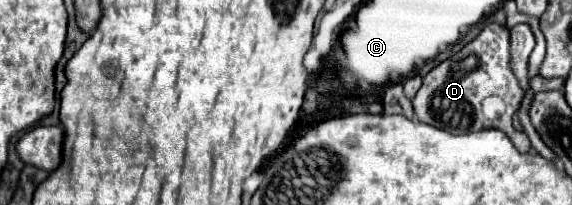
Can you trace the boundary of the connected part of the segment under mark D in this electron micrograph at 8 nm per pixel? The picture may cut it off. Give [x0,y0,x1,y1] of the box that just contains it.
[413,22,531,152]

